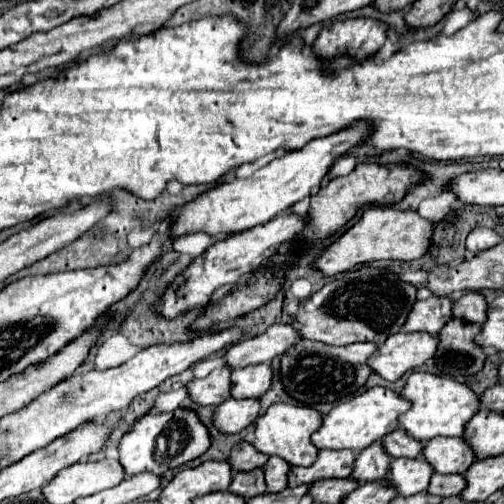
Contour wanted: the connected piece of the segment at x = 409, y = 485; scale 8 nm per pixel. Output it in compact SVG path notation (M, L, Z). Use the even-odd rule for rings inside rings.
M421 457L409 459L409 461L393 459L389 465L387 481L395 487L395 491L401 497L409 497L409 495L425 491L431 475L433 475L431 465Z

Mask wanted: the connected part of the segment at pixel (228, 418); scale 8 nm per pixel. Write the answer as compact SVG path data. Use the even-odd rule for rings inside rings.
M227 399L215 407L213 425L225 435L233 435L243 431L251 421L255 421L257 415L259 415L257 399Z

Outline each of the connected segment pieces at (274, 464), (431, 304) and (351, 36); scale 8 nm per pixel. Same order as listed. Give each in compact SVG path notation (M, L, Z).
M269 457L269 461L263 465L263 471L265 471L267 493L279 493L287 487L289 465L281 457Z
M431 295L425 301L417 301L409 311L409 317L403 325L403 331L425 331L437 335L441 327L451 319L451 299L449 297L435 297Z
M357 17L357 19L343 19L323 25L319 37L313 43L315 53L325 59L333 59L341 53L351 53L357 61L377 53L387 35L387 25L377 19Z

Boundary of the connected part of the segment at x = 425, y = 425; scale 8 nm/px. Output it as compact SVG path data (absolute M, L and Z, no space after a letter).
M415 371L409 375L409 379L399 395L411 403L409 411L401 413L399 427L417 441L429 441L439 435L459 437L465 429L465 423L475 415L475 411L481 405L479 395L475 395L467 385L447 379L447 377L421 373L421 371Z

